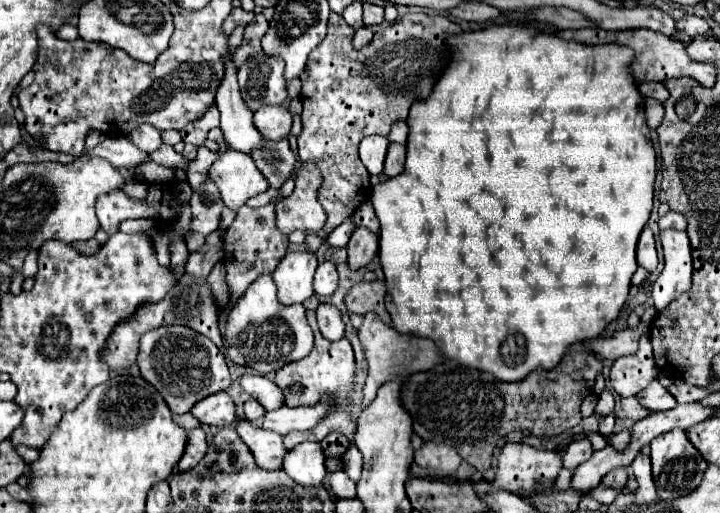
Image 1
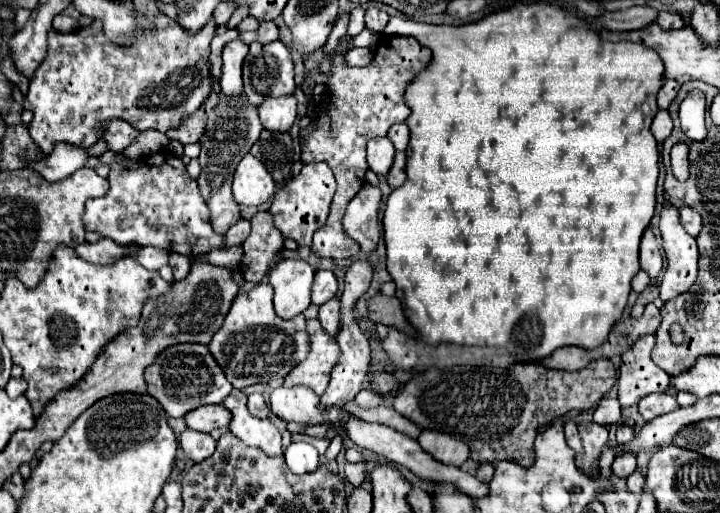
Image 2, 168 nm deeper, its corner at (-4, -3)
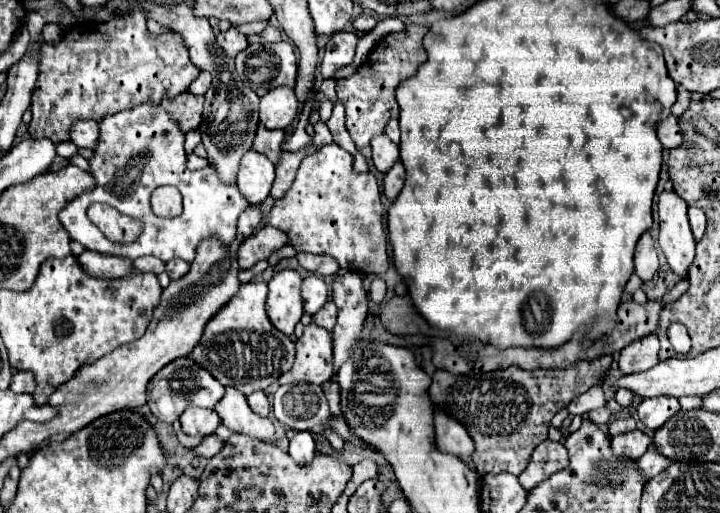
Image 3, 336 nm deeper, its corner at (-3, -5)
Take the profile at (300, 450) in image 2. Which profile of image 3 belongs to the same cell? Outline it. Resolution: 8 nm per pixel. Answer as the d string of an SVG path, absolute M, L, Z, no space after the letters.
M296 433L290 439L290 455L298 463L308 463L314 459L316 449L314 449L314 437L310 433Z

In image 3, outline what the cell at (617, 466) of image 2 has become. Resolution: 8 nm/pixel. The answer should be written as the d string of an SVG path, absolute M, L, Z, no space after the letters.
M634 429L630 433L624 433L624 435L612 439L612 449L616 451L616 455L626 455L630 459L642 457L642 453L646 453L648 445L650 445L650 437L640 429Z

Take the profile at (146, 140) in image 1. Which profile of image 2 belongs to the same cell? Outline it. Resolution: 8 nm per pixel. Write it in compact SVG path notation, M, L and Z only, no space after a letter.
M111 119L107 123L107 127L103 129L103 139L107 141L107 147L117 153L121 153L129 145L133 145L137 141L137 137L139 137L139 131L121 119Z

